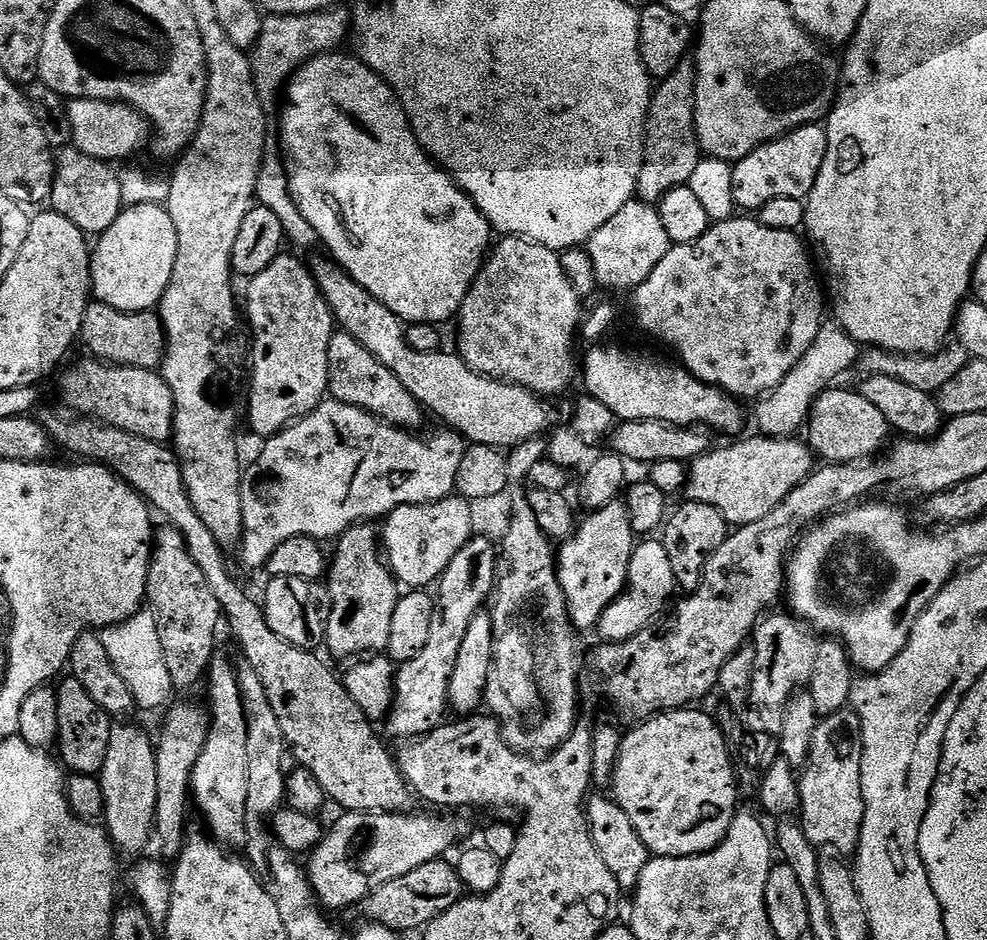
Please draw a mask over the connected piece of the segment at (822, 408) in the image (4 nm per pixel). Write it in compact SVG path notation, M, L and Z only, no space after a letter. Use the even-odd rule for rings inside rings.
M829 386L812 404L806 425L806 443L819 459L821 456L821 461L830 464L849 464L852 460L875 457L889 443L890 429L886 418L862 398L860 391L852 389L851 392L840 387Z

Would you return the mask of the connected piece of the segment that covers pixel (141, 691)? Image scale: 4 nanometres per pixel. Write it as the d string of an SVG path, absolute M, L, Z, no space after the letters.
M147 610L135 612L121 624L111 624L109 628L99 629L102 646L106 646L106 655L114 670L118 670L122 682L130 686L132 697L139 709L154 710L162 707L174 689L170 682L170 670L166 670L166 657L162 654L162 638L158 638L158 625L154 622L154 614Z

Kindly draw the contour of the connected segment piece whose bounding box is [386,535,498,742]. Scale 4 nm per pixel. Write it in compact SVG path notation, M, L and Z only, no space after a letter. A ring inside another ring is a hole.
M473 535L466 546L454 554L454 562L450 562L440 576L435 589L437 592L434 592L430 642L426 642L418 658L410 658L410 662L395 669L396 696L392 699L392 711L388 714L386 727L396 742L415 740L417 736L430 734L445 723L444 712L449 711L450 674L454 674L454 662L458 662L462 638L470 627L470 618L474 618L474 614L481 612L489 603L498 584L496 556L498 560L498 548L493 541Z

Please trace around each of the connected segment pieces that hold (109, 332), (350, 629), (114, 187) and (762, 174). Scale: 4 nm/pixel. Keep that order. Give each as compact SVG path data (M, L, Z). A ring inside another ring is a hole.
M89 303L84 312L79 339L97 360L131 368L159 369L164 358L164 327L155 311L123 312L105 303Z
M368 522L353 524L335 541L336 553L330 556L326 587L332 609L326 648L336 656L360 658L365 654L380 654L390 642L390 618L394 618L394 606L402 592L382 555L381 537L372 527Z
M75 146L63 149L55 165L56 172L52 176L50 197L54 211L70 218L70 222L74 222L74 226L81 228L86 234L101 234L109 230L125 207L119 175L115 171L112 173L108 169L111 167L105 161L90 158Z
M819 123L804 124L801 128L788 132L776 140L767 140L758 146L746 158L732 164L732 185L734 186L734 202L737 209L752 214L766 202L774 202L774 198L794 198L807 201L814 190L814 182L818 182L818 174L822 170L822 162L826 162L826 146L828 133Z

